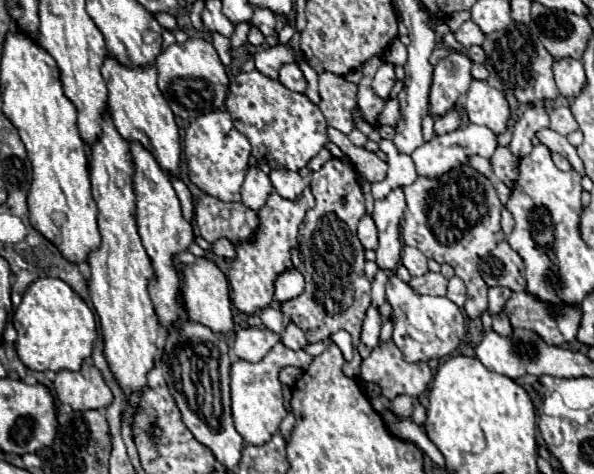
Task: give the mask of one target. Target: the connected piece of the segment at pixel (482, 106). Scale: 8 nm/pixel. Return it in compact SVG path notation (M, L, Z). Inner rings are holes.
M474 80L462 104L472 124L486 126L494 134L506 132L506 122L511 115L508 101L500 90L488 86L486 80Z

